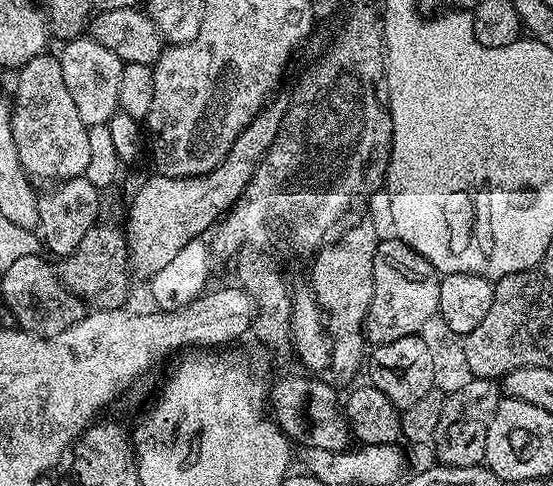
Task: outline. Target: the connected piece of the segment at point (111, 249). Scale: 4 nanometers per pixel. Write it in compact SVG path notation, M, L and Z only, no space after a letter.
M95 224L88 232L88 236L84 236L84 240L80 240L78 247L59 261L62 263L57 263L58 278L63 287L75 298L81 298L83 303L103 310L121 310L127 305L126 297L130 294L130 274L132 278L130 250L126 246L125 233L119 227L118 231L114 226L102 225Z

